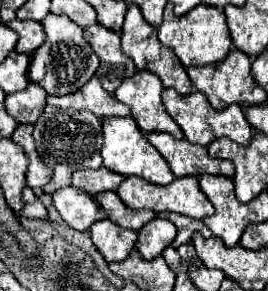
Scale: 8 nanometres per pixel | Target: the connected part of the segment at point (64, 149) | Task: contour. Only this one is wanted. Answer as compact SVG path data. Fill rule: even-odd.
M46 106L42 116L34 124L36 150L42 162L54 170L52 180L42 188L46 194L54 194L60 188L70 186L72 172L80 168L100 168L102 166L102 122L92 112L72 110L72 108L52 108Z

